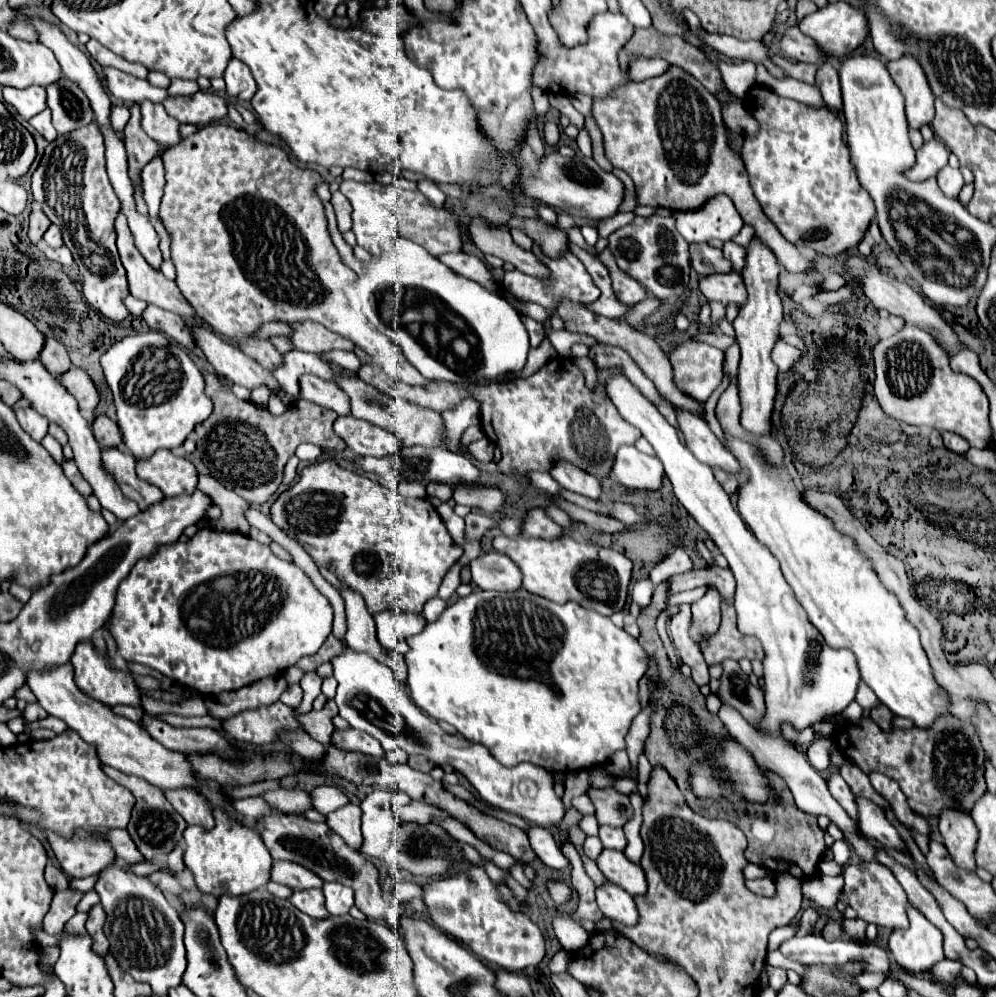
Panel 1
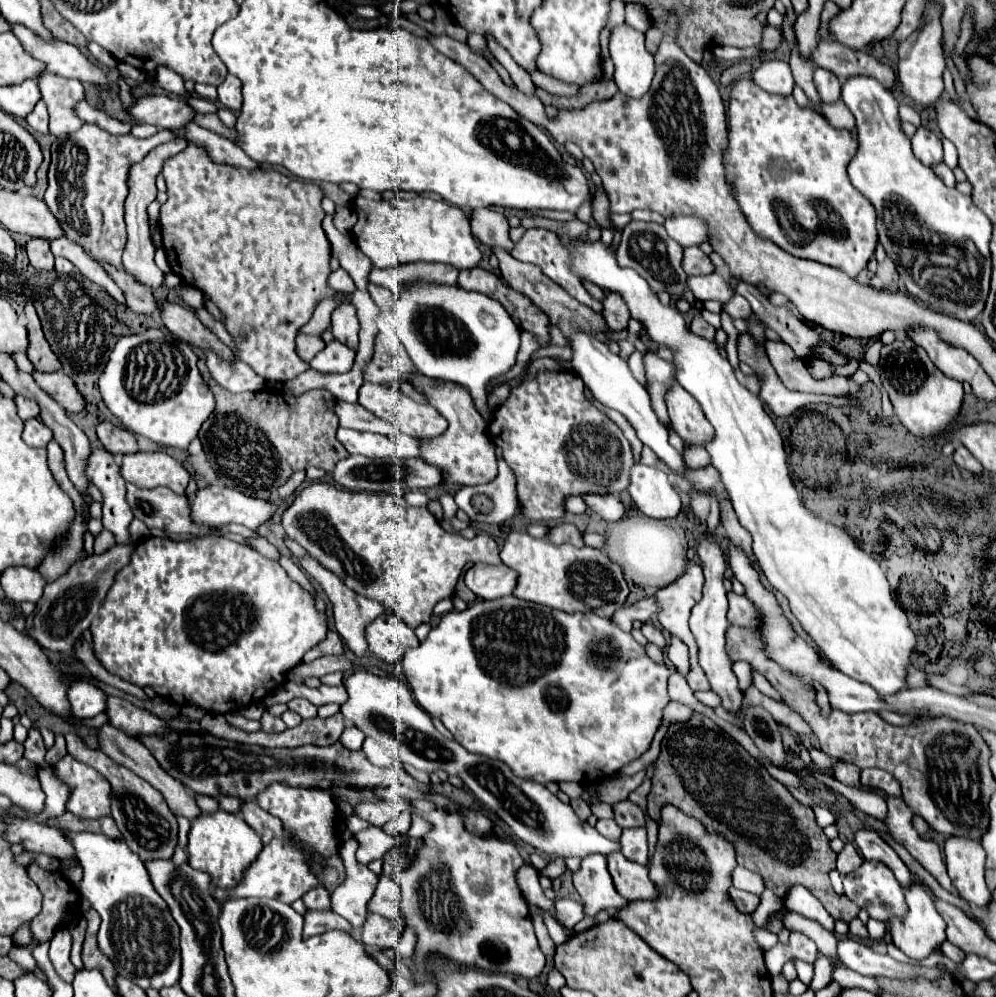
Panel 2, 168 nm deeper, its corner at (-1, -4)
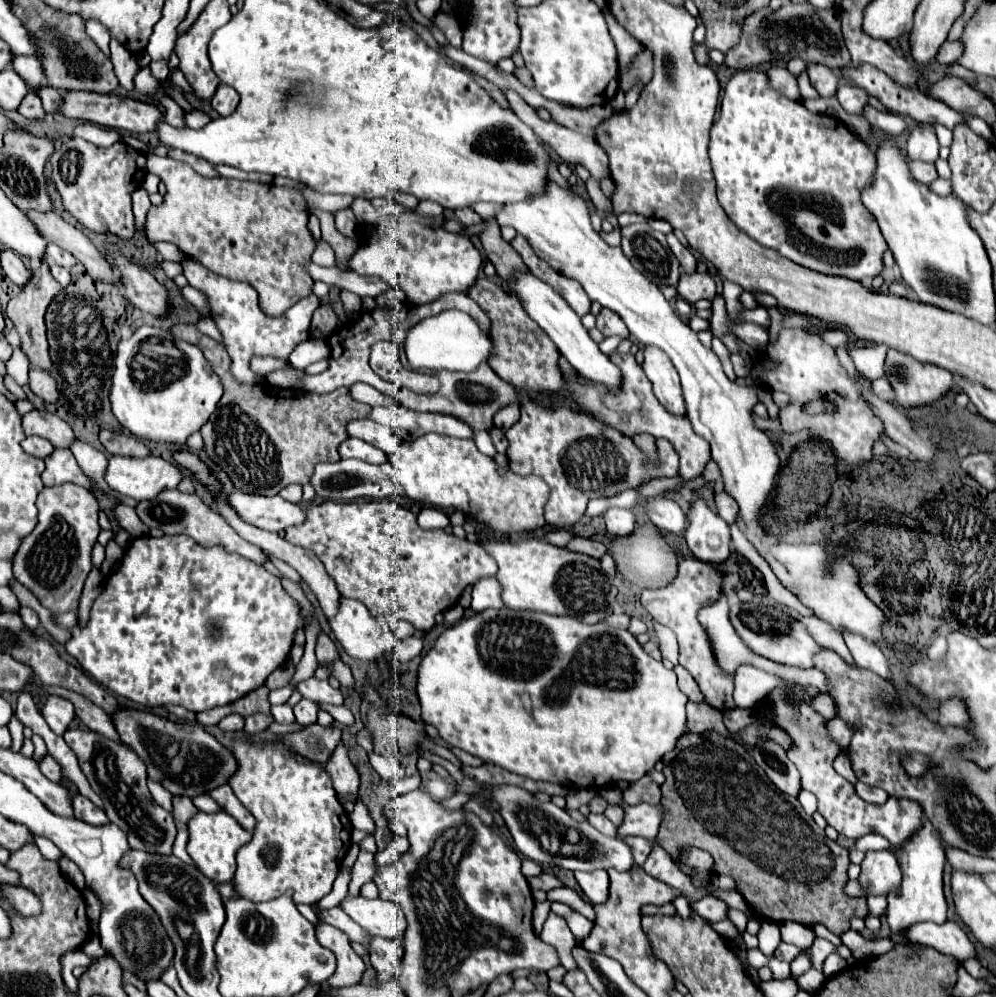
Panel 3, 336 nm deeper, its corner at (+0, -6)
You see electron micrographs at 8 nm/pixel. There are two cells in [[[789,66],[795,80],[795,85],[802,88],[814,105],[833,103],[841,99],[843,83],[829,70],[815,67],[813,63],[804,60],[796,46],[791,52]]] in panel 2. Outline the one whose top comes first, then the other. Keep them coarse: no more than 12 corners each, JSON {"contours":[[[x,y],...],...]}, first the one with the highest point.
{"contours":[[[796,46],[789,66],[795,85],[814,105],[823,106],[813,82],[815,65],[804,60]],[[815,67],[813,82],[823,103],[841,99],[843,83]]]}

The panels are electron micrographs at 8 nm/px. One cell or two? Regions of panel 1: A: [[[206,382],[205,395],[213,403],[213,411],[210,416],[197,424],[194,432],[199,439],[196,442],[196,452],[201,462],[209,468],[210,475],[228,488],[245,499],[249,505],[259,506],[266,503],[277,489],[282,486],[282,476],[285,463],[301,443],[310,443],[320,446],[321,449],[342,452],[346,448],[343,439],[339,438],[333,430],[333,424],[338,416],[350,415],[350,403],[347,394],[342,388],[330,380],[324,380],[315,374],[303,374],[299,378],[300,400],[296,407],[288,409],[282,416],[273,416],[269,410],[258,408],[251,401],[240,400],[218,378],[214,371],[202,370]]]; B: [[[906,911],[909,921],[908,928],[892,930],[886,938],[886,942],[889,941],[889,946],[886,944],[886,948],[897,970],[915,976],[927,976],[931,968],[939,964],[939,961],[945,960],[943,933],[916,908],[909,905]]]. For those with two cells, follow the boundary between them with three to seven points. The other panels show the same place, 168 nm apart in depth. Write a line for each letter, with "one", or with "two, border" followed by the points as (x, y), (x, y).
A: two, border (300, 399), (307, 399), (323, 407), (328, 407), (338, 415)
B: one

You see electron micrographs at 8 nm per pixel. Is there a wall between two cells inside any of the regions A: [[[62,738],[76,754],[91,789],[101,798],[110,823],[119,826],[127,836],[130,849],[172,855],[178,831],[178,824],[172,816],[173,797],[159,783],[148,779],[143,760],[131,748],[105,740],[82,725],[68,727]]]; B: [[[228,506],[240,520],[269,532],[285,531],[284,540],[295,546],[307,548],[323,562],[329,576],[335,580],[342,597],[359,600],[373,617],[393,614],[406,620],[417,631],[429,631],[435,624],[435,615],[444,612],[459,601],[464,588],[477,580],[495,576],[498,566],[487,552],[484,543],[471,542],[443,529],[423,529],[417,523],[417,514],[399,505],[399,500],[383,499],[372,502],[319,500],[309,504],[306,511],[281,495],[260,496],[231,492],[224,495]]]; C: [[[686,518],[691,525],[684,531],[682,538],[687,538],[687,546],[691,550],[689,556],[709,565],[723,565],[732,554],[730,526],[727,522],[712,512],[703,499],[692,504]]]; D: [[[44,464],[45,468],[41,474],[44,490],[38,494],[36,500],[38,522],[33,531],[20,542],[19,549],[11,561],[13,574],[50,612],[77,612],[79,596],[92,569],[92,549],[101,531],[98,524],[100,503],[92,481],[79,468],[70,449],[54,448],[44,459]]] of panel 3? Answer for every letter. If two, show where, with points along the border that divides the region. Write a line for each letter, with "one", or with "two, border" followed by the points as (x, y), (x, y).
A: two, border (148, 779), (147, 786), (152, 799), (171, 813)
B: two, border (306, 511), (305, 517), (301, 522), (288, 525), (283, 530)
C: one
D: two, border (44, 487), (71, 481), (93, 490)

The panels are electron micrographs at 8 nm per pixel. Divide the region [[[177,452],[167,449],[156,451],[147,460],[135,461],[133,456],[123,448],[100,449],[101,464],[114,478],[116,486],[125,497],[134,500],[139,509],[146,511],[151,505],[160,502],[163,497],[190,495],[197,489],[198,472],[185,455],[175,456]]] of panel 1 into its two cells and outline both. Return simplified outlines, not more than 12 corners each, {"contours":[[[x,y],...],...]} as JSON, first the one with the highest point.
{"contours":[[[123,448],[100,449],[104,471],[140,510],[164,497]],[[167,449],[136,461],[137,477],[164,497],[190,495],[198,472]]]}

